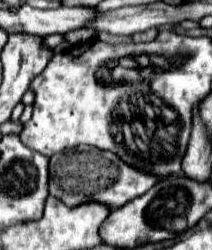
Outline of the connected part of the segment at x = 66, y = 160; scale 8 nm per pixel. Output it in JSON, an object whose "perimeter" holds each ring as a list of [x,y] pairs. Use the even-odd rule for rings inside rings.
{"perimeter":[[[76,146],[54,154],[50,158],[48,170],[50,194],[70,208],[76,208],[86,202],[100,202],[108,208],[118,208],[146,194],[158,180],[162,180],[154,178],[154,174],[142,174],[142,170],[134,170],[134,166],[126,166],[126,162],[122,162],[116,154],[98,150],[94,146]]]}

